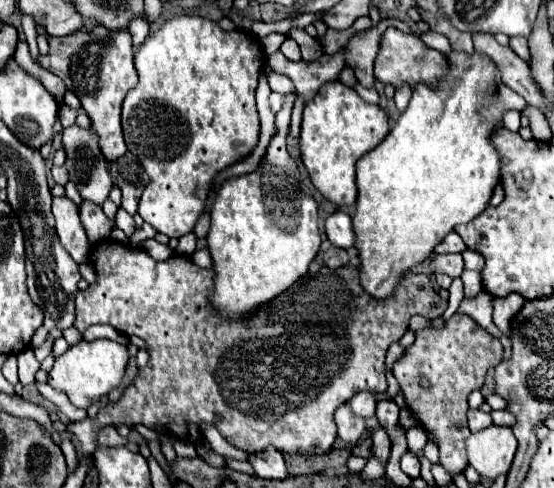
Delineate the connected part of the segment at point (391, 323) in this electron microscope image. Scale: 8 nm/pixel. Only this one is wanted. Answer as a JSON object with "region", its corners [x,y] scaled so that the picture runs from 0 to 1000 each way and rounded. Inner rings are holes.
{"region":[[[191,494],[173,506],[177,576],[137,605],[134,670],[152,682],[155,670],[195,662],[227,686],[249,686],[267,703],[271,744],[249,764],[245,781],[224,801],[213,826],[184,830],[173,859],[126,867],[141,928],[170,928],[173,883],[188,871],[253,867],[267,879],[296,875],[318,900],[336,908],[368,904],[365,867],[390,871],[394,883],[444,928],[469,928],[480,916],[498,916],[523,932],[585,932],[606,904],[603,842],[650,801],[693,805],[697,768],[693,736],[711,699],[736,678],[744,645],[794,650],[805,617],[780,592],[773,564],[733,559],[704,613],[675,613],[650,584],[646,547],[578,551],[574,564],[556,564],[531,580],[516,600],[469,625],[440,654],[401,654],[383,625],[386,555],[361,551],[339,523],[314,523],[303,535],[278,535],[264,514],[231,502]],[[505,645],[534,645],[531,654],[502,654]]]}

